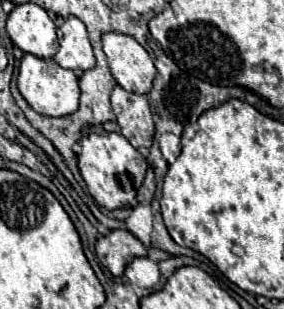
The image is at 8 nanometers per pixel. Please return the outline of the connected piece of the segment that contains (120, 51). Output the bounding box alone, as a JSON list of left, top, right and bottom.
[103,34,155,94]

